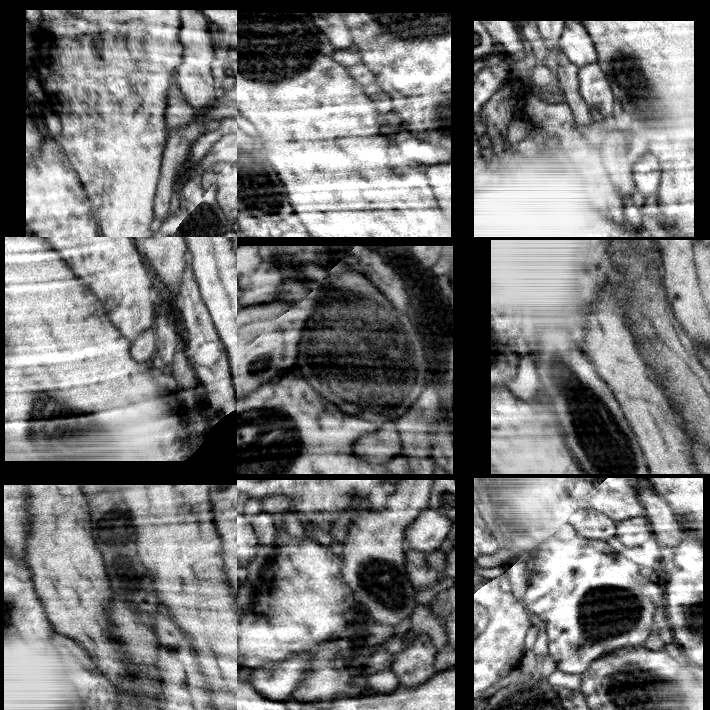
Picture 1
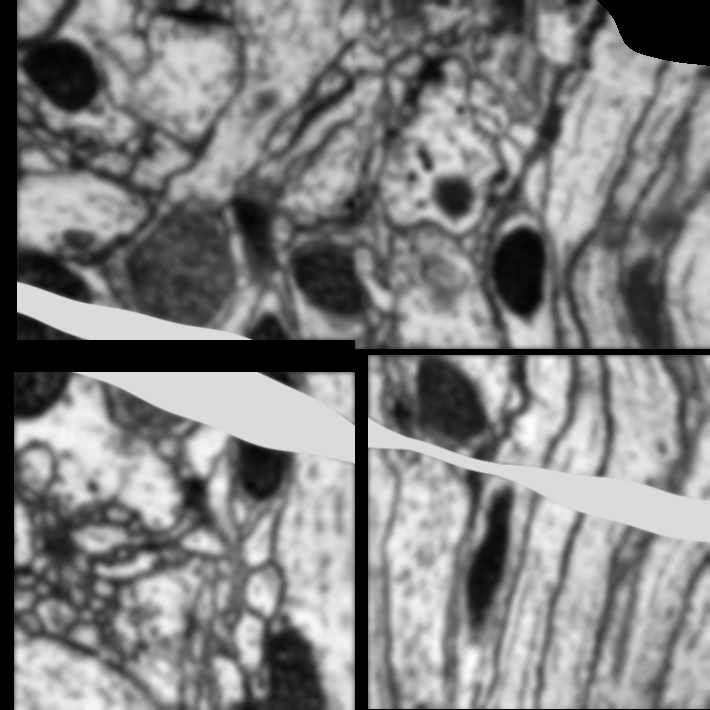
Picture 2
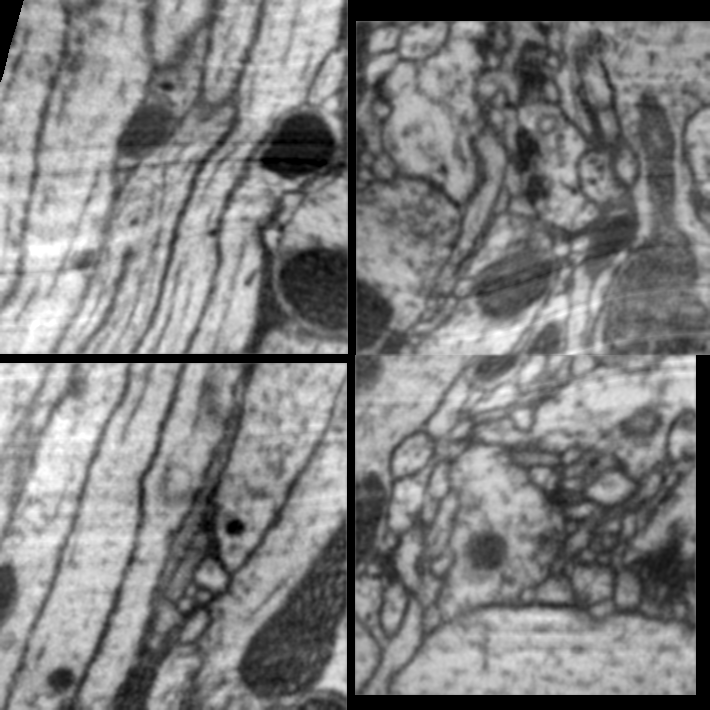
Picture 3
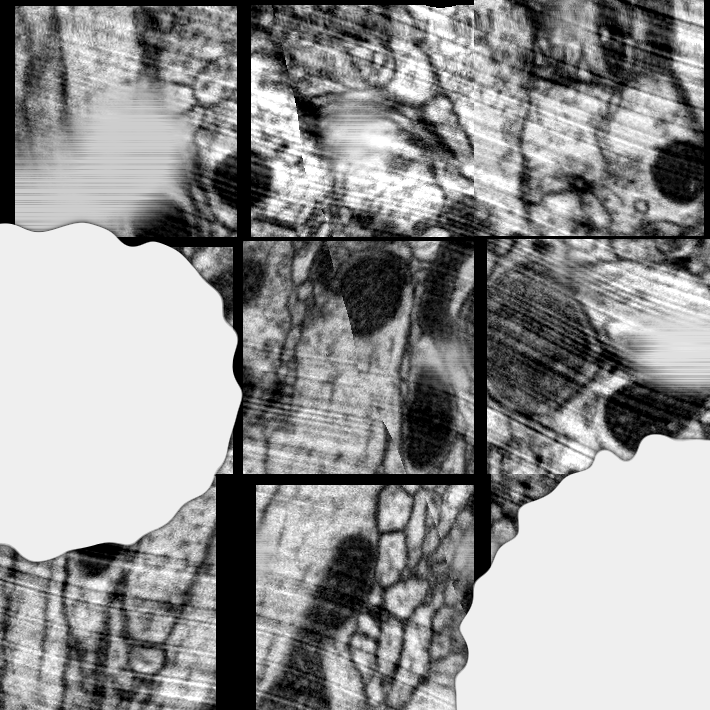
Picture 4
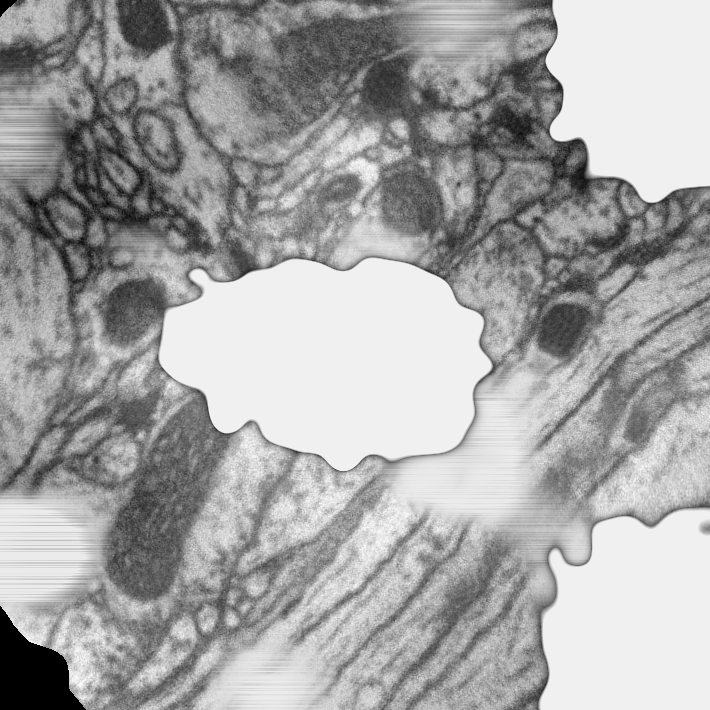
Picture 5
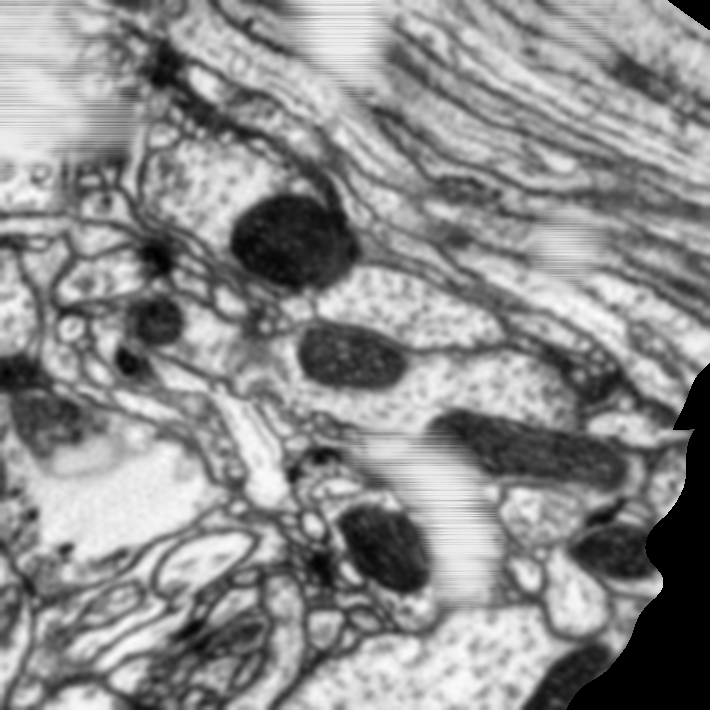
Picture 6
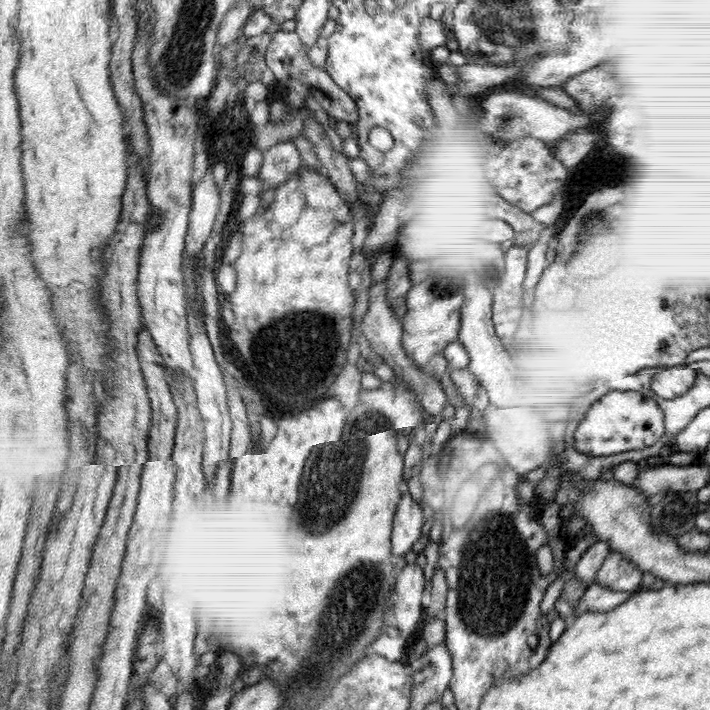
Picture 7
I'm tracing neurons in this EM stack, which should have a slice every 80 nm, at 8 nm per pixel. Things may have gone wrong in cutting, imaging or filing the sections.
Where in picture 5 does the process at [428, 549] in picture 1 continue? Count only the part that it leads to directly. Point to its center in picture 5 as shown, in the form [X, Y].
[119, 171]

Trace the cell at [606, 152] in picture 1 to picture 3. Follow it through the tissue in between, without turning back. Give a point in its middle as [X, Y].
[394, 600]

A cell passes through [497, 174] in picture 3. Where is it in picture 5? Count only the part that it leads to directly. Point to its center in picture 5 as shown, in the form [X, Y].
[520, 184]

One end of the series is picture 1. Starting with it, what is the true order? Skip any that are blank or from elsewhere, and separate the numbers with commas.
1, 4, 2, 3, 5, 6, 7

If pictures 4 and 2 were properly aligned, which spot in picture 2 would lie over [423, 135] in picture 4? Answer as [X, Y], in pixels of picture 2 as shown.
[343, 104]

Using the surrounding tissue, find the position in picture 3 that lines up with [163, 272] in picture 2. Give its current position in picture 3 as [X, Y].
[667, 323]

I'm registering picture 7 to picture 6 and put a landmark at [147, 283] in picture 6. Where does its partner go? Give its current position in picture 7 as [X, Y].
[419, 260]

